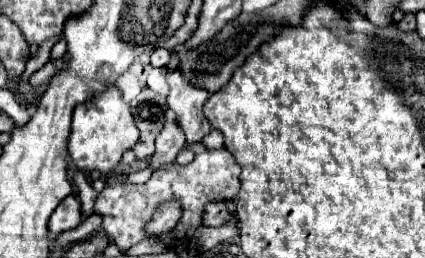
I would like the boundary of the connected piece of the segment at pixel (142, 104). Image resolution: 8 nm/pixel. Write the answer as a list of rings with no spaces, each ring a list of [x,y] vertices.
[[[146,88],[132,100],[132,116],[140,130],[140,140],[132,148],[138,160],[150,158],[154,154],[154,140],[166,120],[166,98]]]

